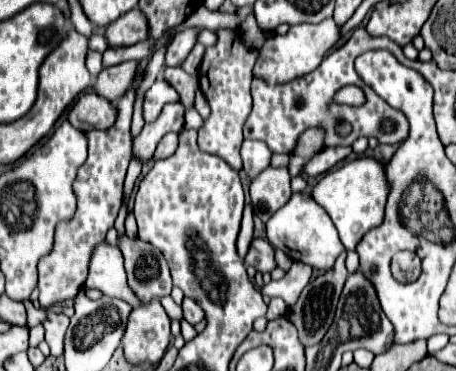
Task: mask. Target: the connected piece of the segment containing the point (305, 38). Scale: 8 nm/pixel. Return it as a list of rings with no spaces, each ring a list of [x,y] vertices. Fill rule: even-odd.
[[[324,20],[320,24],[296,24],[290,26],[290,30],[284,36],[274,36],[268,38],[258,54],[258,60],[254,64],[254,78],[260,78],[268,84],[284,84],[292,78],[300,78],[312,70],[318,68],[322,62],[324,54],[338,42],[340,38],[340,28],[330,20]]]

